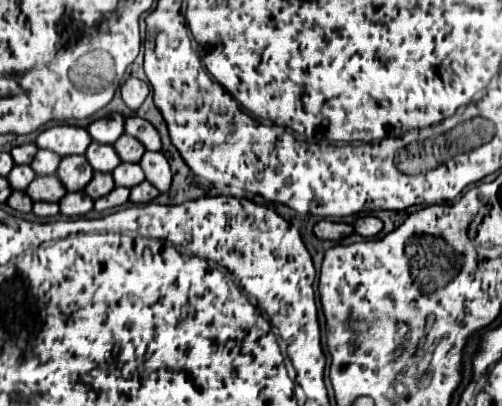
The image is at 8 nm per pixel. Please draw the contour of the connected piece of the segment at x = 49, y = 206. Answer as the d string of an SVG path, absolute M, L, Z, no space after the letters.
M34 202L32 212L40 218L50 218L50 216L56 216L60 212L60 208L54 202Z

